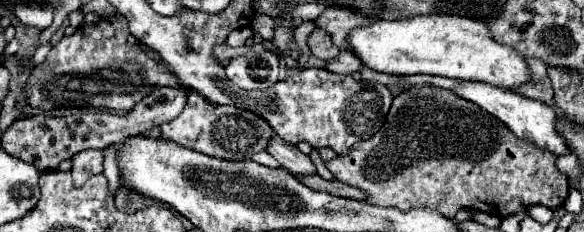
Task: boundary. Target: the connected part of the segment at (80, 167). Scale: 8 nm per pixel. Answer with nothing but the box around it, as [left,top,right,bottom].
[72,150,104,186]

